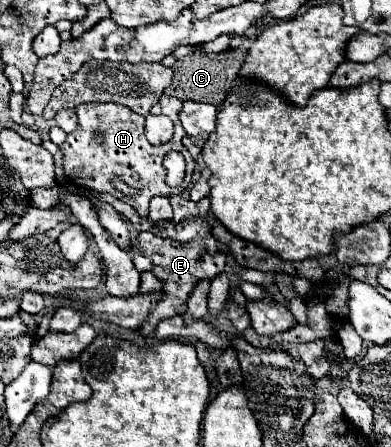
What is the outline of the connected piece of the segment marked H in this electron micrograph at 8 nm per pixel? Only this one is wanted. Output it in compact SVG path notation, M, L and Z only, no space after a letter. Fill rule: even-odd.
M162 95L160 101L152 107L152 113L168 115L174 121L174 127L176 127L176 133L174 133L170 143L166 143L162 147L152 147L144 137L144 117L130 111L128 107L116 105L116 103L78 105L76 107L78 127L76 127L76 131L68 133L66 141L60 145L60 151L64 153L64 173L66 173L66 177L78 187L84 187L84 189L90 189L90 191L96 191L96 193L110 193L110 195L114 195L112 177L118 177L126 185L138 189L138 195L128 197L128 195L118 193L114 197L130 203L140 217L148 217L148 207L150 207L152 197L156 197L156 195L180 195L184 189L188 189L188 185L192 181L192 171L194 171L196 163L182 145L182 137L186 135L186 131L182 129L180 119L178 119L180 109L182 109L182 101L178 101L176 97L168 97L168 95ZM96 133L102 133L102 141L94 139ZM168 151L180 151L186 159L186 179L178 187L168 187L164 183L166 171L162 167L162 159ZM132 173L138 173L140 179L134 181Z

